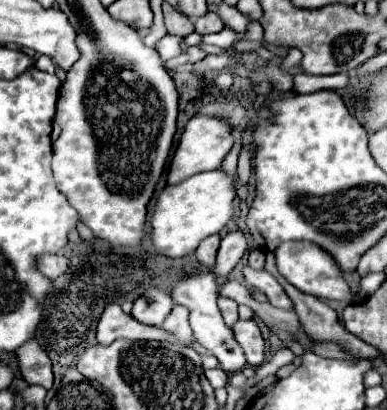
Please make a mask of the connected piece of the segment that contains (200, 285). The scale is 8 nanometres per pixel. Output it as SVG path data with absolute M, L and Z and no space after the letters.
M199 273L199 275L193 275L189 279L183 279L179 281L175 287L173 287L173 293L171 293L173 301L187 307L191 311L189 315L189 323L191 323L191 329L193 329L193 335L195 335L195 341L199 341L203 347L207 347L209 353L213 353L217 359L219 359L219 365L223 371L227 371L229 375L243 369L245 367L245 355L243 355L243 349L239 347L239 343L235 341L233 337L233 331L223 323L223 317L221 317L221 311L217 307L217 281L215 281L215 275L211 273Z

